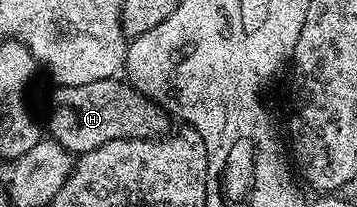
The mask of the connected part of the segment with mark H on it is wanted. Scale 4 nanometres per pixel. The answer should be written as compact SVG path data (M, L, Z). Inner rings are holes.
M110 77L97 83L64 85L54 90L51 97L51 114L45 121L50 140L67 149L72 155L88 153L113 139L145 139L168 132L167 110L151 101L126 80Z

